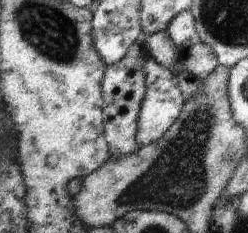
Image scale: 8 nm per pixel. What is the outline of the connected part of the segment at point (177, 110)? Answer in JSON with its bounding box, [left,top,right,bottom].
[137,58,187,147]

